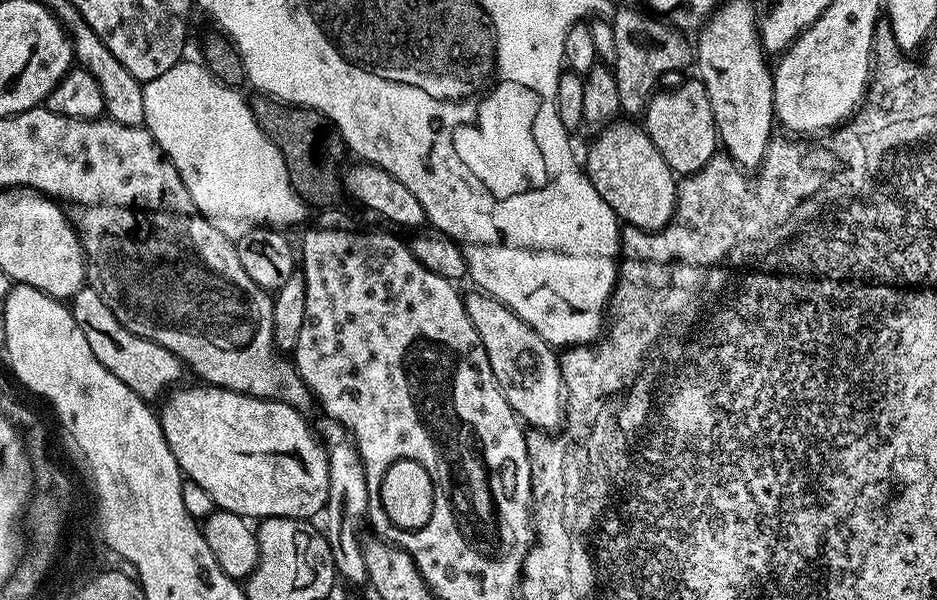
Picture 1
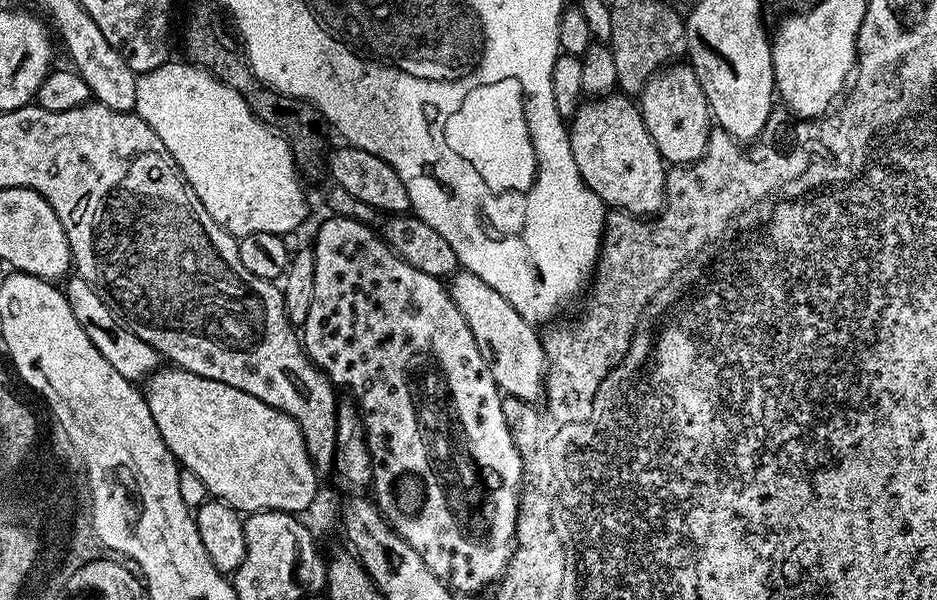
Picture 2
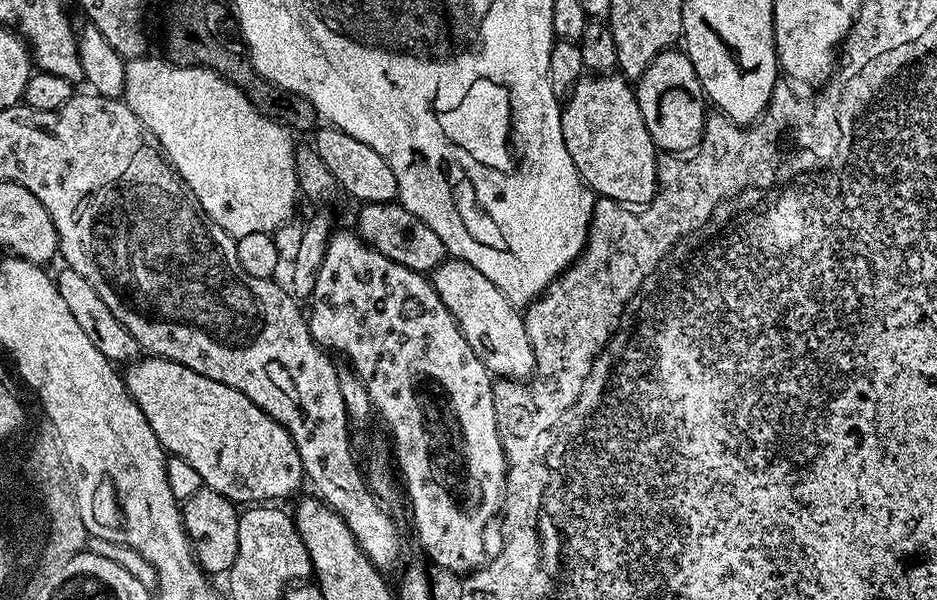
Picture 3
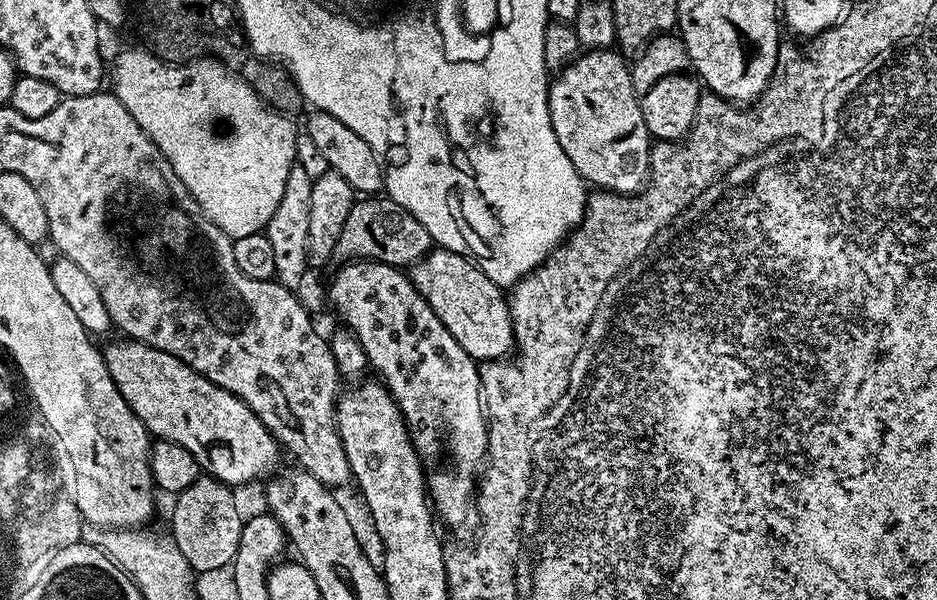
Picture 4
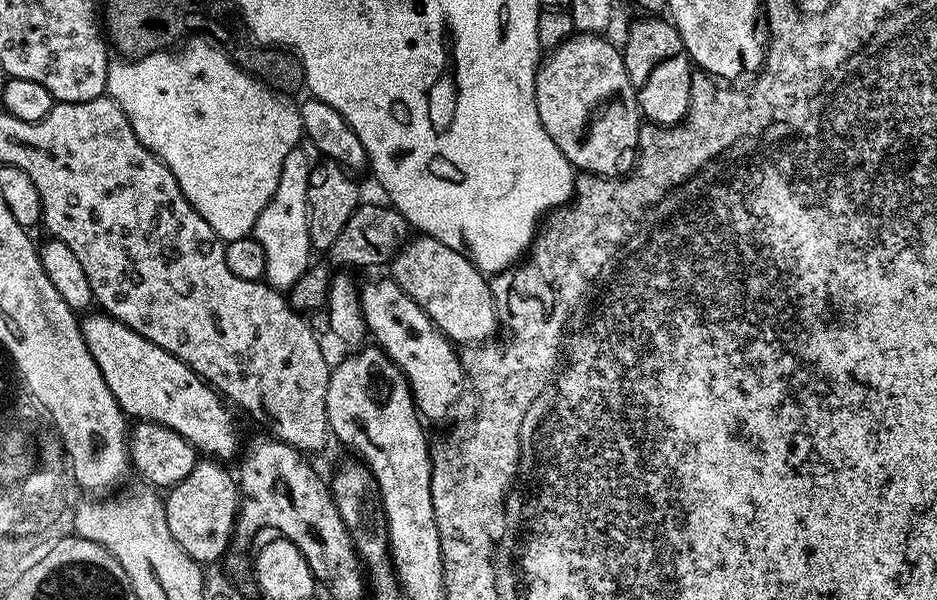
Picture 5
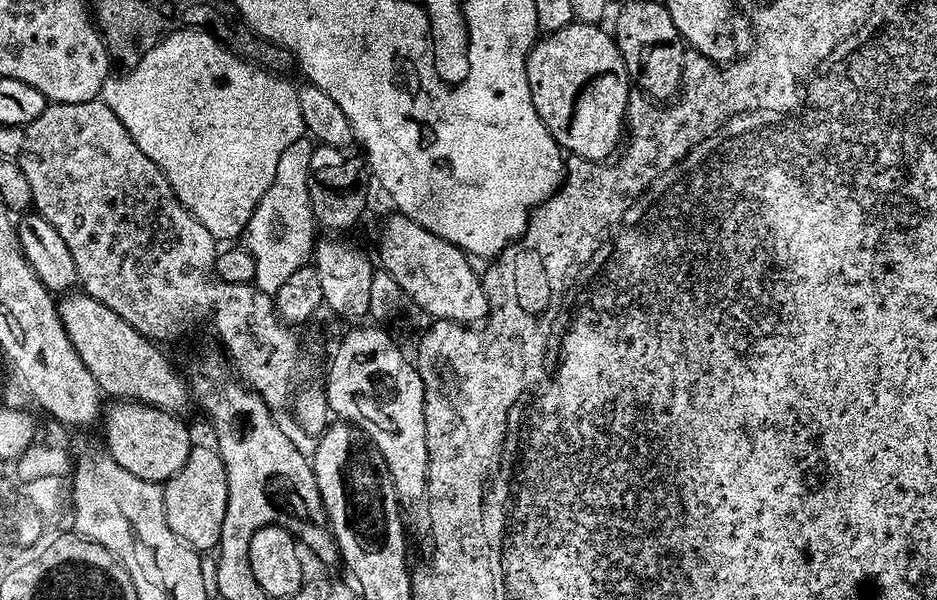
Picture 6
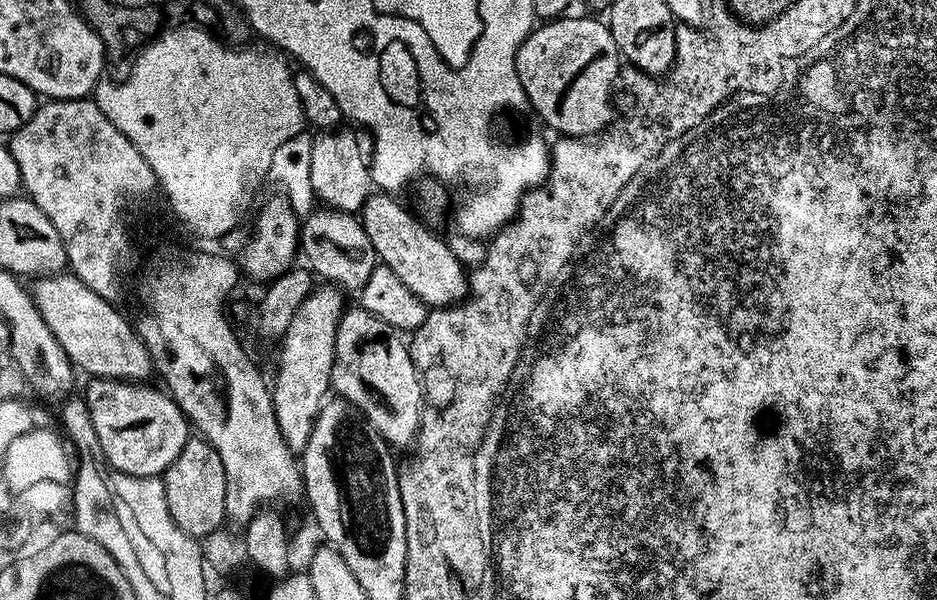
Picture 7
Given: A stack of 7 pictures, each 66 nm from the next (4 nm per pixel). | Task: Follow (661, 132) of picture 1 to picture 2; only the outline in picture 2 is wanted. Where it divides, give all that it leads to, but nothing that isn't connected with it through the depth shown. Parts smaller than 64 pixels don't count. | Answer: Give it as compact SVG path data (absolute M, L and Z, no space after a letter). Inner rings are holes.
M673 62L655 72L646 82L638 97L638 107L658 146L660 157L672 166L693 164L708 150L708 135L714 131L714 121L708 110L708 99L696 77L696 71L687 62Z

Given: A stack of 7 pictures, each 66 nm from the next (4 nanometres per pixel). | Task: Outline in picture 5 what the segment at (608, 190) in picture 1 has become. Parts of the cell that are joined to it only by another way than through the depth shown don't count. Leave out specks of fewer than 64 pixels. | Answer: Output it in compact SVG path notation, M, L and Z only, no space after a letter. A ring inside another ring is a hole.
M573 34L569 40L562 42L562 46L551 49L541 59L540 67L536 69L536 101L538 102L538 118L542 118L542 126L546 126L546 134L550 134L550 138L554 138L554 146L558 146L558 150L562 150L562 154L571 162L573 169L579 170L581 173L593 172L595 176L612 178L617 175L616 167L619 166L620 159L631 148L633 151L640 143L642 117L640 115L640 107L636 101L636 88L626 74L623 51L617 45L615 48L610 41L604 39L608 38L600 34Z

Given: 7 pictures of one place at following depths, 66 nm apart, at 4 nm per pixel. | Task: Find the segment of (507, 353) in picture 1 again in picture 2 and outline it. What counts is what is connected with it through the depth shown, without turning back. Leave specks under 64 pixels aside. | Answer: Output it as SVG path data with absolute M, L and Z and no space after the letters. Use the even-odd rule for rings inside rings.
M457 271L451 277L450 291L452 301L458 310L462 310L462 318L466 318L466 326L470 326L474 342L478 342L478 350L486 366L490 366L490 374L501 393L519 400L539 401L546 392L546 361L541 333L522 318L522 314L498 294L498 290L486 286L483 276Z

